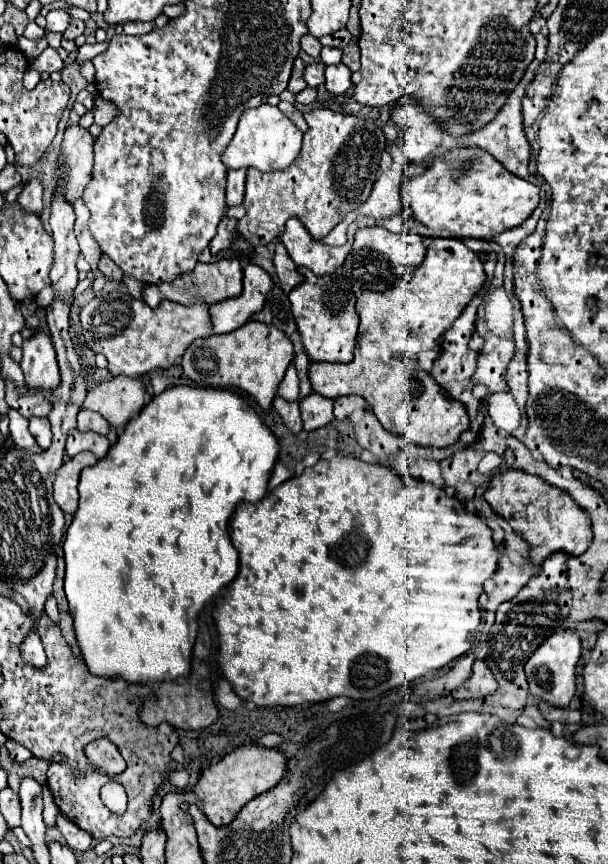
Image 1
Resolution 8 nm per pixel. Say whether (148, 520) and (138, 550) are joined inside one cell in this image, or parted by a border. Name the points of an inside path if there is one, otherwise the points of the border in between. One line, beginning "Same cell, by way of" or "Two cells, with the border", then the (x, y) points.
Same cell, by way of (148, 536)

